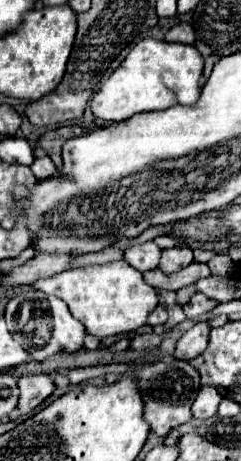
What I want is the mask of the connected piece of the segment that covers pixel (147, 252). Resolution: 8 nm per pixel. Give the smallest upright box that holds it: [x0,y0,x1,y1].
[123,241,161,273]

